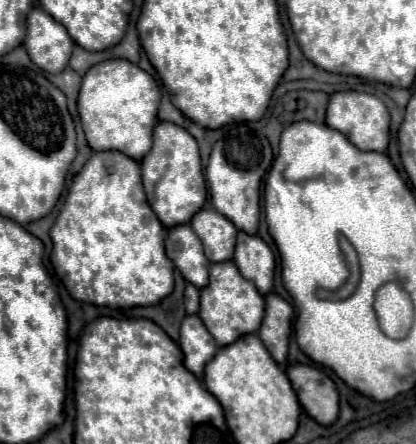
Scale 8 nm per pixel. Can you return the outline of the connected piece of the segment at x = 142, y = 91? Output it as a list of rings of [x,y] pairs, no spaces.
[[[108,59],[90,67],[82,79],[78,95],[78,113],[88,145],[94,151],[116,149],[140,161],[152,147],[152,127],[158,121],[158,103],[158,83],[138,65],[126,59]]]

